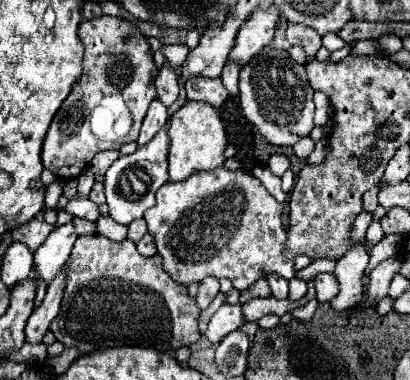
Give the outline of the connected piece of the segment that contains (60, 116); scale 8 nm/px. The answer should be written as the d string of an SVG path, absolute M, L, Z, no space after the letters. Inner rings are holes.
M98 17L90 21L82 21L78 27L78 37L84 43L84 59L82 59L82 75L74 83L70 95L64 99L62 107L56 111L52 125L46 133L42 147L42 165L50 169L60 179L74 179L86 169L92 157L106 149L120 149L120 145L136 141L140 133L142 119L156 99L154 79L158 69L152 61L152 51L146 37L128 21L118 17ZM114 43L116 43L116 59L114 59ZM120 93L124 103L132 113L132 129L120 141L100 141L90 131L90 113L92 109L106 97Z

